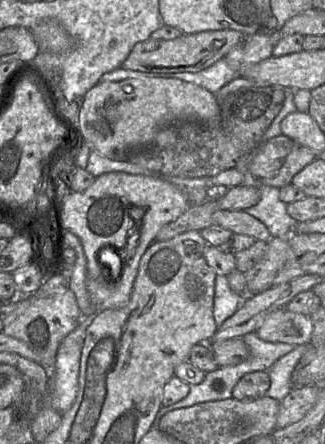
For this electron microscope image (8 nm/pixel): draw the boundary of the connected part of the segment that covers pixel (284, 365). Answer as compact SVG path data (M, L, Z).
M306 344L297 345L266 371L270 378L267 396L281 401L291 391L293 388L292 373L306 351Z

